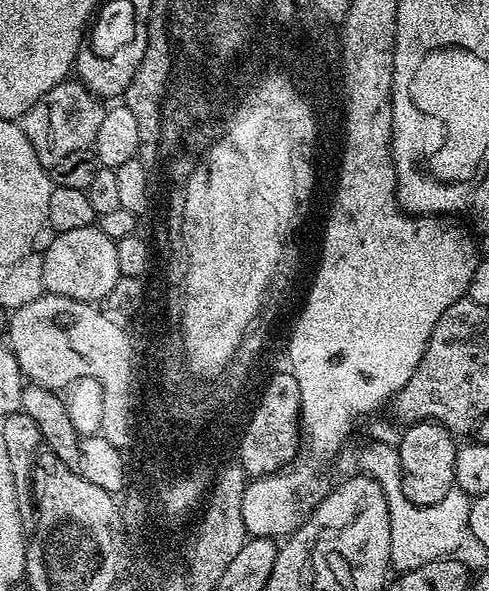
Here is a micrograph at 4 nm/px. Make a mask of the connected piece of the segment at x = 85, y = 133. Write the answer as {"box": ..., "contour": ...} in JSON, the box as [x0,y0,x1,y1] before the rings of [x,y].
{"box":[21,79,106,167],"contour":[[[67,79],[51,88],[21,119],[23,130],[43,165],[52,167],[71,153],[90,148],[106,113],[104,104],[78,81]]]}

